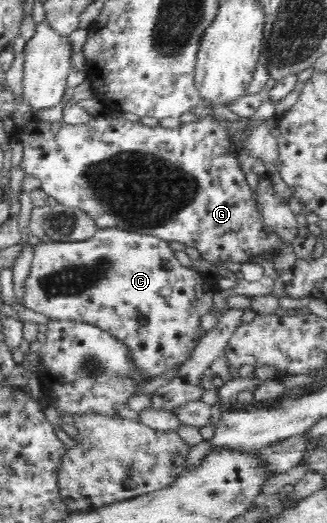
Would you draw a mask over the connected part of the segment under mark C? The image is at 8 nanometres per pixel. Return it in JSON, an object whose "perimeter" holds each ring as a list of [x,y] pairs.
{"perimeter":[[[106,228],[98,229],[88,240],[39,242],[33,246],[33,253],[30,272],[23,282],[21,306],[52,321],[84,322],[117,336],[130,347],[136,365],[149,379],[178,369],[190,358],[201,338],[200,318],[210,312],[218,289],[193,267],[183,266],[170,242],[154,235]]]}

